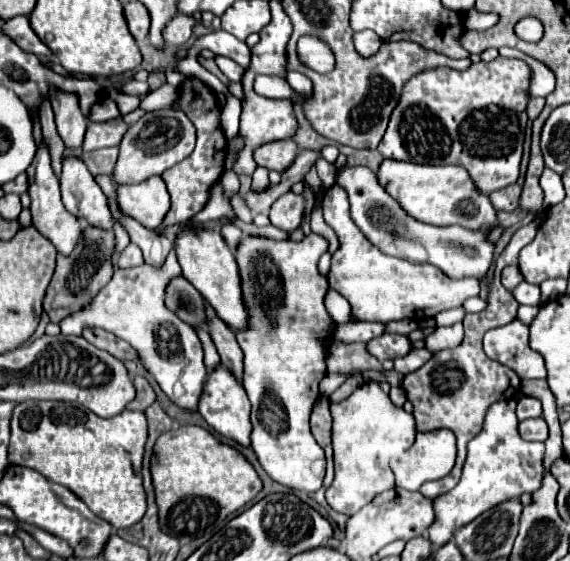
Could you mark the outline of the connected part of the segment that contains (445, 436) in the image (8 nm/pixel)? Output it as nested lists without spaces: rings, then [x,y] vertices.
[[[431,430],[431,432],[419,432],[415,444],[391,460],[391,470],[395,474],[395,486],[405,490],[419,490],[423,482],[439,480],[449,474],[449,470],[455,464],[455,434],[451,430]]]

